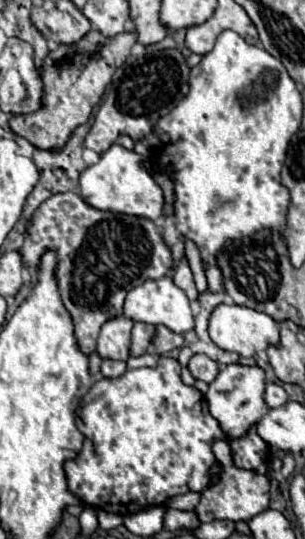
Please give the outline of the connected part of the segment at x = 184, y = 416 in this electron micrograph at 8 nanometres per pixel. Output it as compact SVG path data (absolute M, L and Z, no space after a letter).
M159 356L157 360L157 366L155 368L127 368L125 374L121 374L121 378L99 378L91 390L81 398L81 404L79 404L79 412L77 412L77 426L79 430L83 432L85 440L83 440L83 448L81 452L73 458L73 460L67 460L65 462L65 474L67 474L67 488L73 496L77 496L81 502L85 502L87 506L93 506L93 508L99 508L99 510L105 510L105 512L115 512L115 514L121 514L121 516L129 516L129 514L135 514L147 506L157 506L157 504L165 504L169 498L177 496L177 494L185 494L185 492L201 492L203 488L211 486L211 466L217 462L213 450L211 450L211 444L213 440L229 440L229 446L231 446L231 456L233 456L233 462L237 468L243 468L243 470L253 470L253 472L261 472L265 474L269 470L269 464L271 464L271 452L269 452L269 446L265 446L265 440L257 434L257 426L253 424L245 436L241 438L227 438L225 432L221 430L219 422L209 414L209 406L205 402L205 396L195 388L195 386L187 386L181 382L181 366L175 358L169 358L169 356Z

